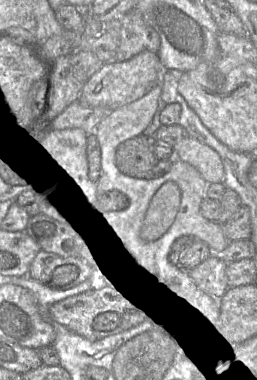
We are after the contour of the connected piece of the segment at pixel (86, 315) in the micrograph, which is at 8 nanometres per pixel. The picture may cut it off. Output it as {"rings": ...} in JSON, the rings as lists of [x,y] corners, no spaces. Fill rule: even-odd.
{"rings":[[[102,286],[95,287],[87,292],[80,293],[58,301],[50,306],[50,316],[70,331],[85,337],[89,340],[100,340],[130,329],[134,329],[149,322],[150,317],[140,302],[133,301],[121,291],[108,289]]]}

